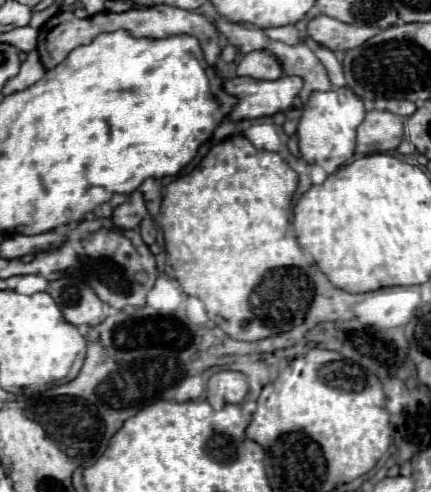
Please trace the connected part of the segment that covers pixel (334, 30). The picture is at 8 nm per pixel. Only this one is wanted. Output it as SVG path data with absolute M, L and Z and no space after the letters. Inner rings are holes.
M316 16L314 20L308 22L308 36L312 40L316 40L318 44L330 50L342 50L342 52L348 48L358 48L360 44L364 44L368 38L372 38L378 32L380 28L344 24L328 16Z

